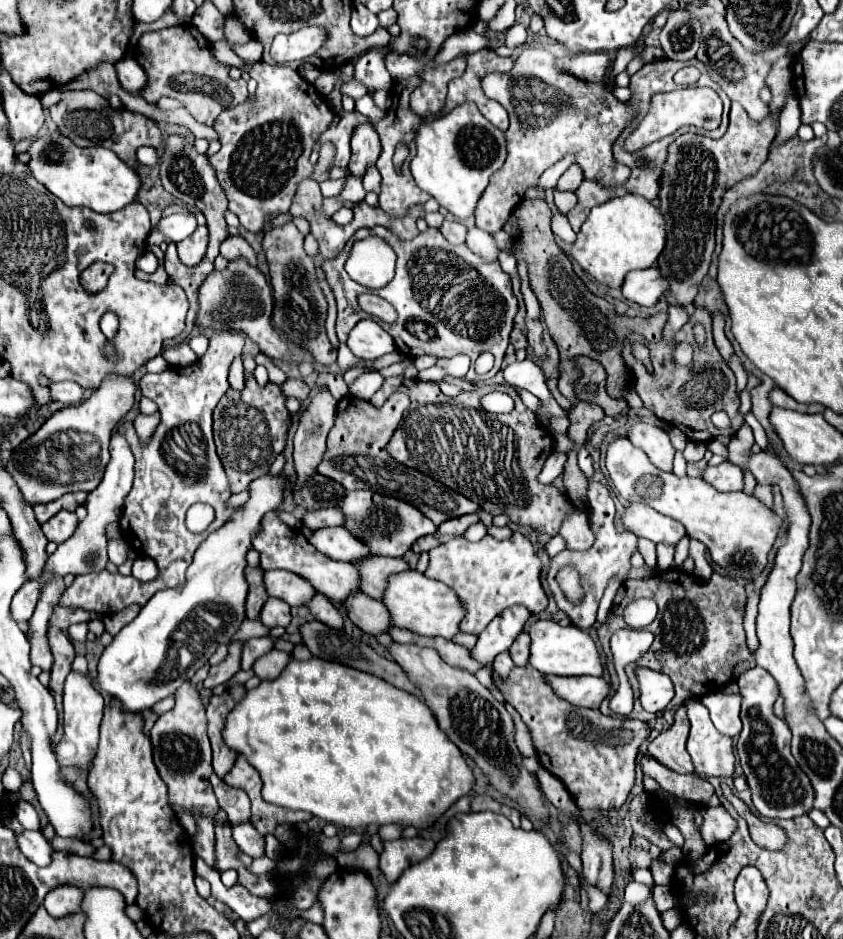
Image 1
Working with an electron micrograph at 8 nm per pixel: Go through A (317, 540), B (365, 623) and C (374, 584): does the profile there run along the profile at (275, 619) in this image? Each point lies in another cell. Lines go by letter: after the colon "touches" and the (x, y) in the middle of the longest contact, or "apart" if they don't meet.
A: apart
B: apart
C: apart

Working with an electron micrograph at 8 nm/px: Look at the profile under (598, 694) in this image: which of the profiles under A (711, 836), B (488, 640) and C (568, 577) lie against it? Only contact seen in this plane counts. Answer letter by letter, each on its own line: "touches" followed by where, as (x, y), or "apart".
A: apart
B: apart
C: apart

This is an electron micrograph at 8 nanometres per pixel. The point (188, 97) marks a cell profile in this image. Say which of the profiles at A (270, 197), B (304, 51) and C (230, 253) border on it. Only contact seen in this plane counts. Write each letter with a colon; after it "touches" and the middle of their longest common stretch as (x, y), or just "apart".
A: touches (225, 110)
B: apart
C: apart

